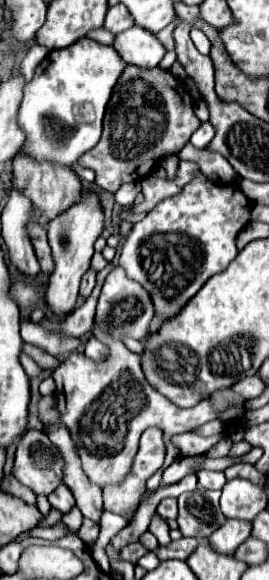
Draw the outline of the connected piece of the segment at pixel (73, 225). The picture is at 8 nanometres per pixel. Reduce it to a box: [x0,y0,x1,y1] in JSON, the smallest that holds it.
[45,190,105,314]

